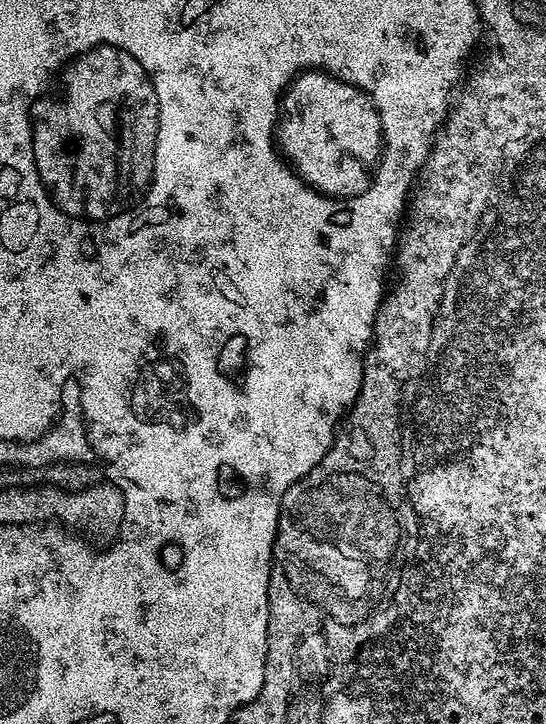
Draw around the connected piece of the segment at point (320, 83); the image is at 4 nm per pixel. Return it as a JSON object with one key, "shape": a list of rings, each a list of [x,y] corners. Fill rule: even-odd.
{"shape":[[[323,70],[302,72],[292,81],[290,90],[285,91],[280,102],[280,115],[278,117],[274,139],[284,159],[288,161],[289,165],[291,165],[295,171],[300,173],[300,177],[302,177],[309,186],[316,189],[317,192],[333,198],[347,198],[365,192],[365,190],[372,185],[372,177],[376,171],[377,164],[380,163],[380,153],[384,150],[384,135],[382,134],[382,126],[380,125],[380,115],[372,104],[371,98],[368,97],[361,88],[356,88],[353,84],[342,82]]]}

